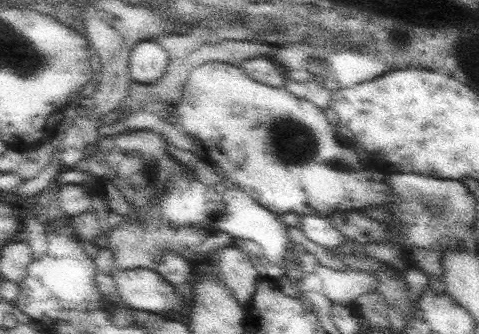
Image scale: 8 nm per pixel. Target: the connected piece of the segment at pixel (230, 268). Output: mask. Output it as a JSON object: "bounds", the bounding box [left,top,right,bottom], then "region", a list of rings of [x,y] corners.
{"bounds":[216,247,260,311],"region":[[[224,247],[218,253],[216,271],[216,275],[226,283],[226,287],[234,295],[236,303],[248,311],[256,291],[256,281],[260,281],[260,273],[248,261],[248,255],[236,247]]]}

